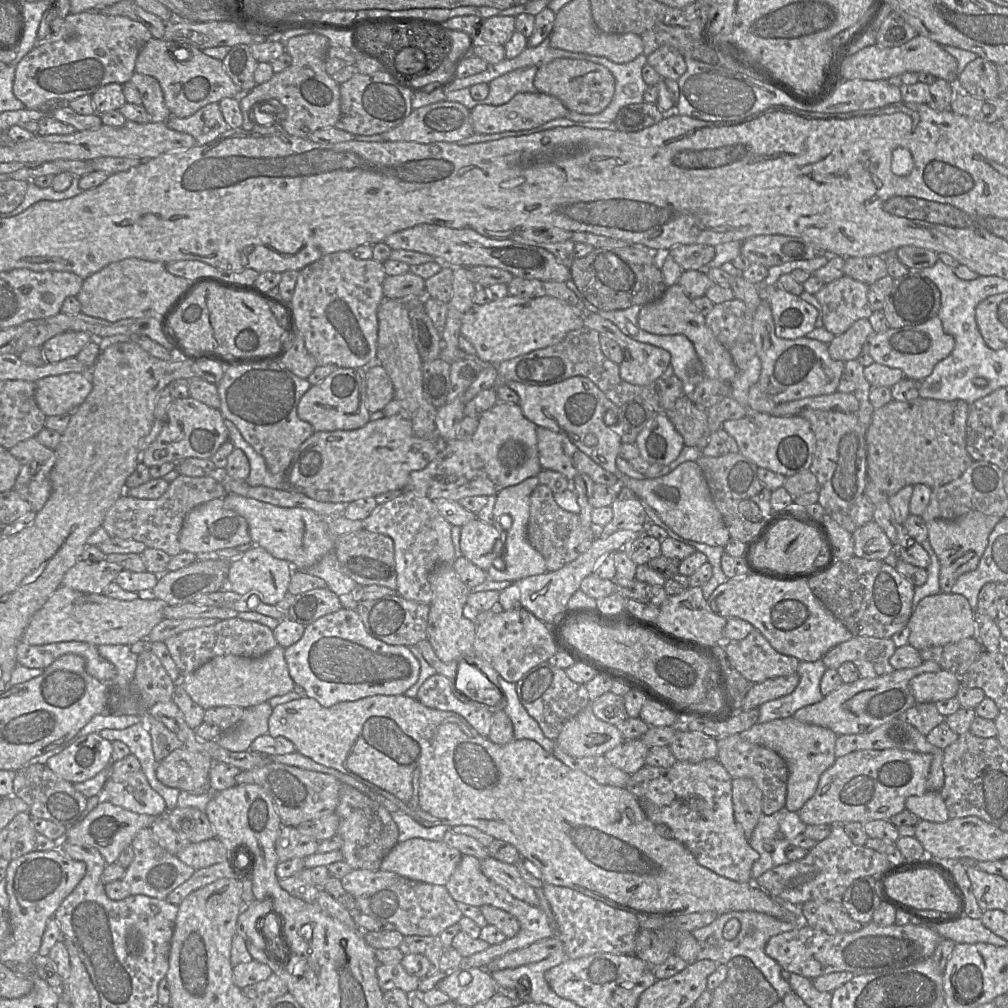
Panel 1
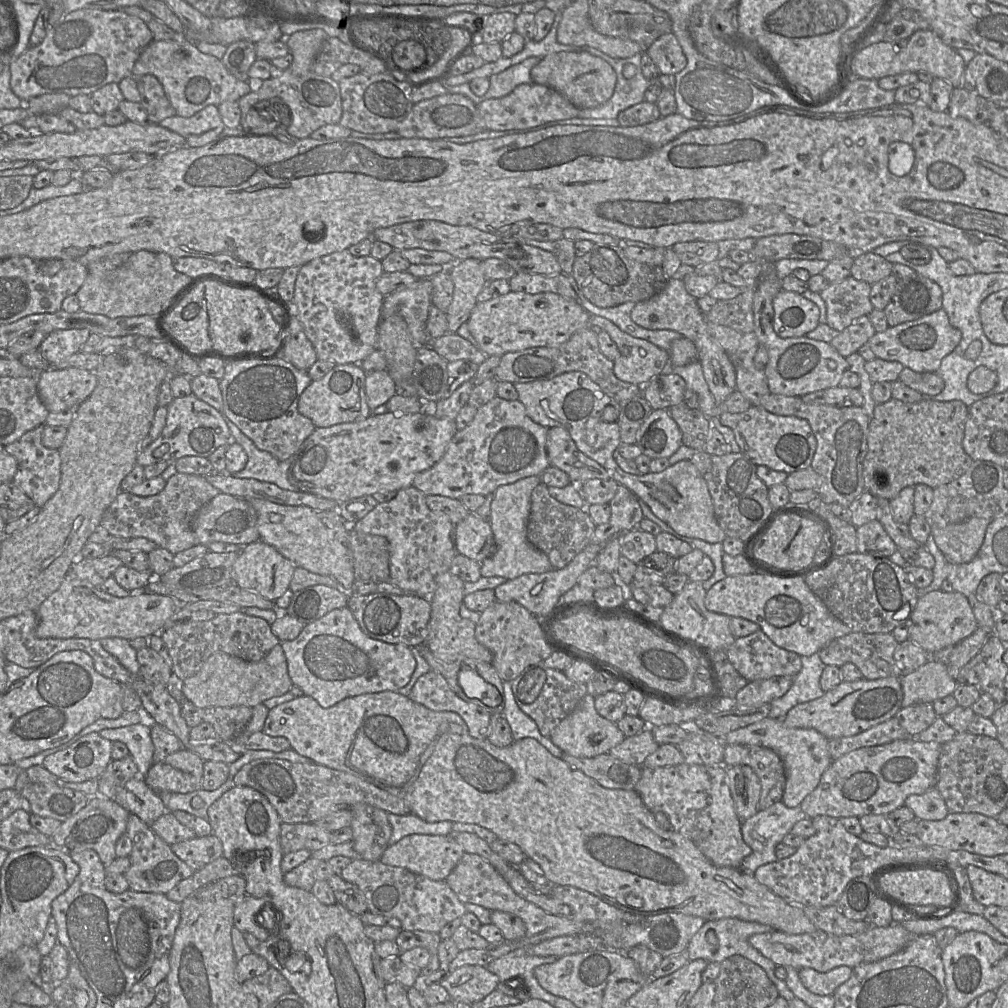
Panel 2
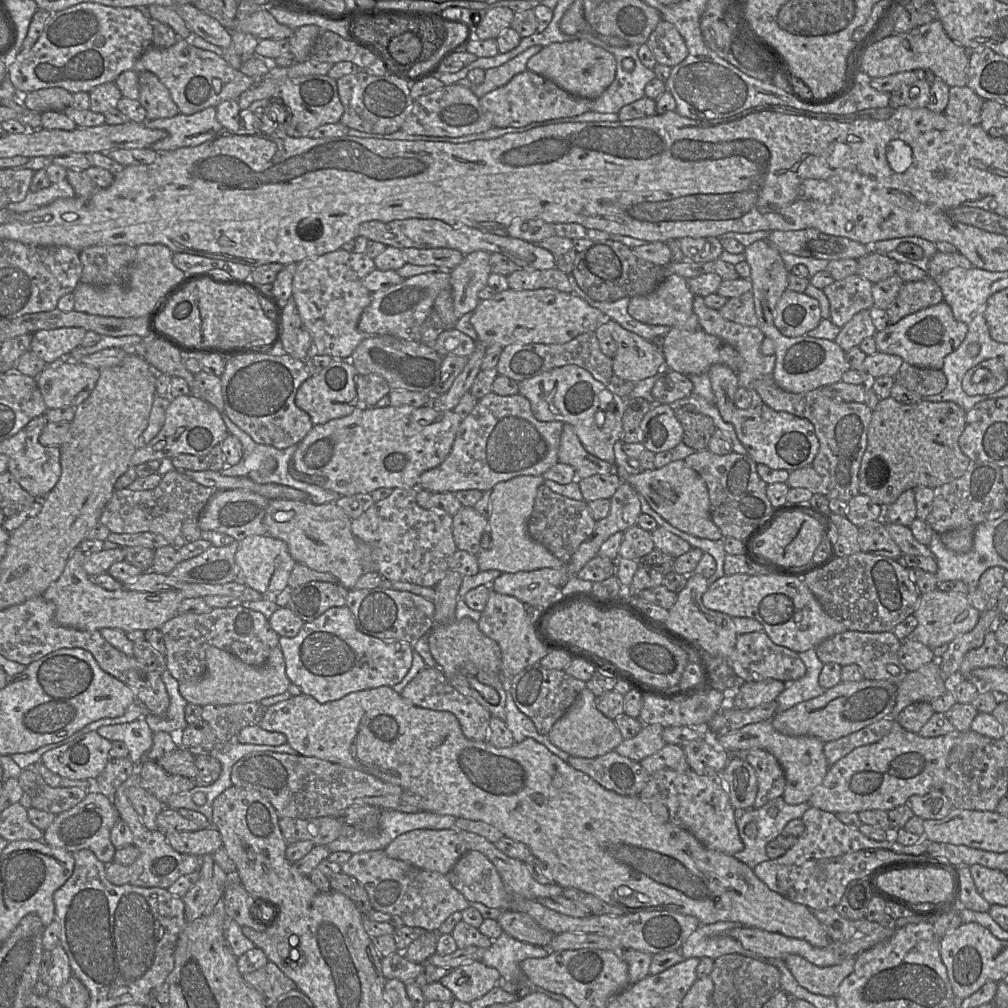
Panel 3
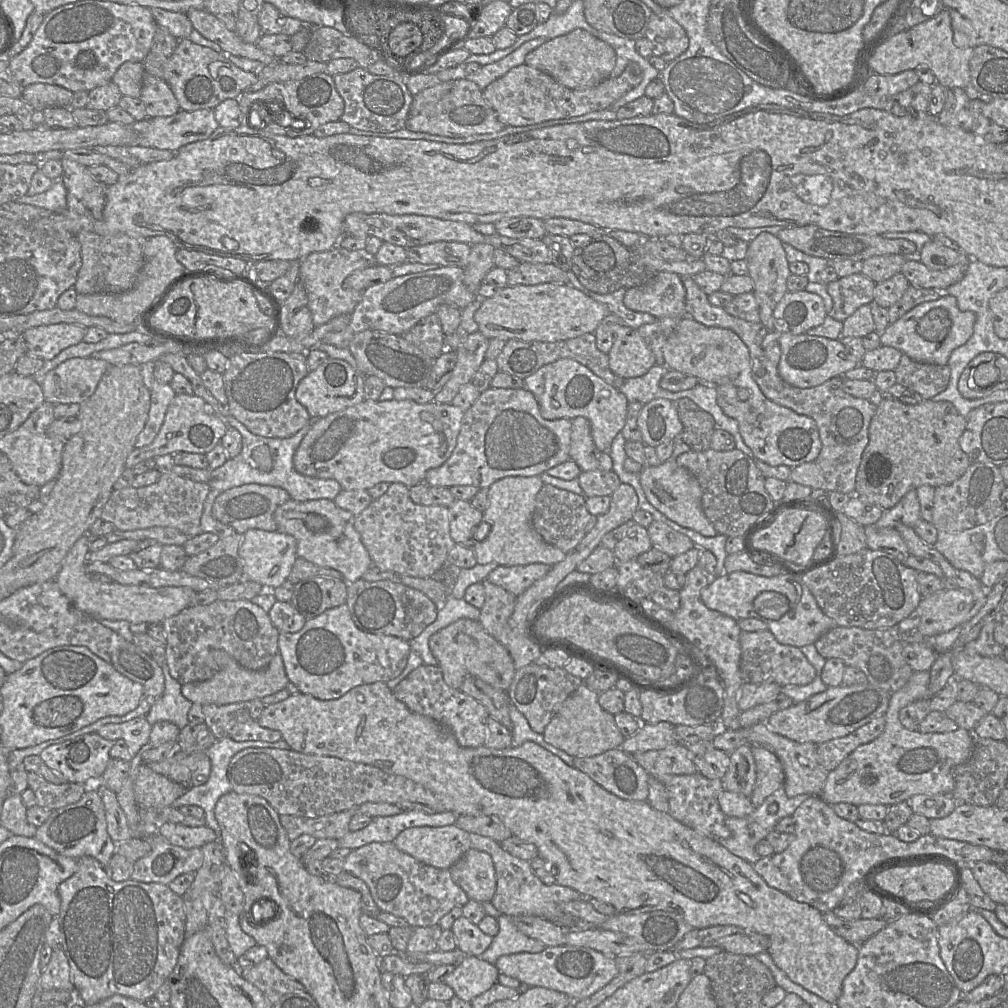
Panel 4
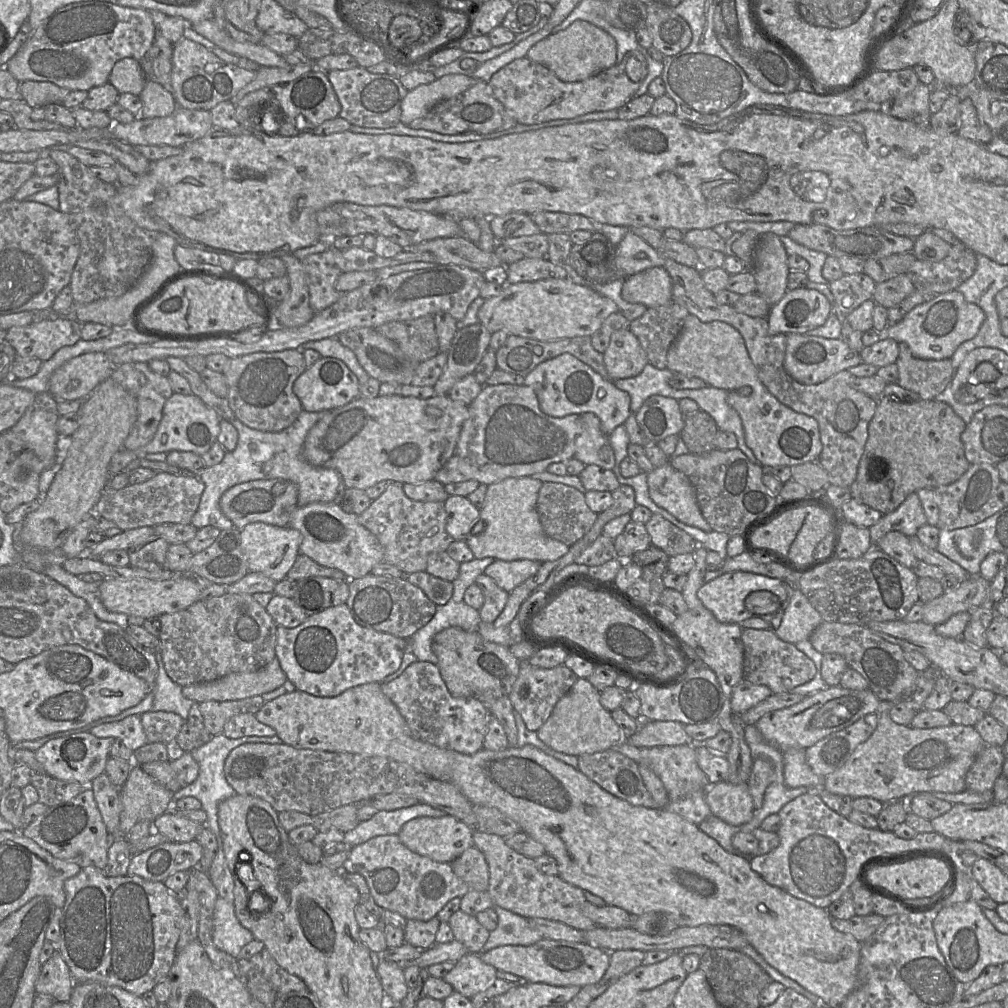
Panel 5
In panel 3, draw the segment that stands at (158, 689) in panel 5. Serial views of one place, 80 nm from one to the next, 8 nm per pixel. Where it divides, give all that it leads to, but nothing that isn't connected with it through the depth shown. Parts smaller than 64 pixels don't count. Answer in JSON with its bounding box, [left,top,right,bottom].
[145,669,188,735]

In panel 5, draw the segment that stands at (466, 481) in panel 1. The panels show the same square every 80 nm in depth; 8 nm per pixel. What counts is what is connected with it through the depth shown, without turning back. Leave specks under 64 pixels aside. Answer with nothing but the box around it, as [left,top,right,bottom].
[433,385,581,485]

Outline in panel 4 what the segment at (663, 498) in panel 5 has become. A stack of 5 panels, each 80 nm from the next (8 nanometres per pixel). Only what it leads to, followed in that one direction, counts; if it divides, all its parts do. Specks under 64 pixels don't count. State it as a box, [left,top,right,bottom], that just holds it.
[640,458,718,537]

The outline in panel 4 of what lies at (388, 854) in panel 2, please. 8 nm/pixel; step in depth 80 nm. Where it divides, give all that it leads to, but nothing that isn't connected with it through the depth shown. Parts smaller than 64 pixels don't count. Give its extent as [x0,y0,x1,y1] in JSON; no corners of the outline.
[392,824,471,869]

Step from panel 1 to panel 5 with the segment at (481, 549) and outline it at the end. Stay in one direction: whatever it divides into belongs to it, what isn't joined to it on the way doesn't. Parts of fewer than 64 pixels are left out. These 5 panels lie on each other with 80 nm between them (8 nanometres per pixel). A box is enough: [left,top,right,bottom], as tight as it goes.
[444,495,480,541]

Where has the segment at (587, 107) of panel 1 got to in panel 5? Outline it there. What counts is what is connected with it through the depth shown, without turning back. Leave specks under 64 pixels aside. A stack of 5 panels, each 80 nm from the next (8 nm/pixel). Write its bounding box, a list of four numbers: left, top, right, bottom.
[526,20,616,82]

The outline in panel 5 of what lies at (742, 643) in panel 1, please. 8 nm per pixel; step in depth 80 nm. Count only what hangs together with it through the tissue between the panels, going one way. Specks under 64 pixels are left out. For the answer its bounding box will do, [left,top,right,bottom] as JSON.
[742,629,816,694]

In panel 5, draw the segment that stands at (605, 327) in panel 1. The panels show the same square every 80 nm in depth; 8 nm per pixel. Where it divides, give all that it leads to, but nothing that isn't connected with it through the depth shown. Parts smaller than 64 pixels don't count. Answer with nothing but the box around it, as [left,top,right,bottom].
[603,326,648,380]

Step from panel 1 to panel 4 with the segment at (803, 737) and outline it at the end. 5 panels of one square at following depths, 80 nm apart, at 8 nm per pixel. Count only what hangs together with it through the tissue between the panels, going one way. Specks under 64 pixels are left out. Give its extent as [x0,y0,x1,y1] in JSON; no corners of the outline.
[711,722,830,797]

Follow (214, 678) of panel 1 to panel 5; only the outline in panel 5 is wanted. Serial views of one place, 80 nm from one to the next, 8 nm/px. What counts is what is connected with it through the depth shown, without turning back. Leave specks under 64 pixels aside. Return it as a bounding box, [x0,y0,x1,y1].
[181,657,286,703]

